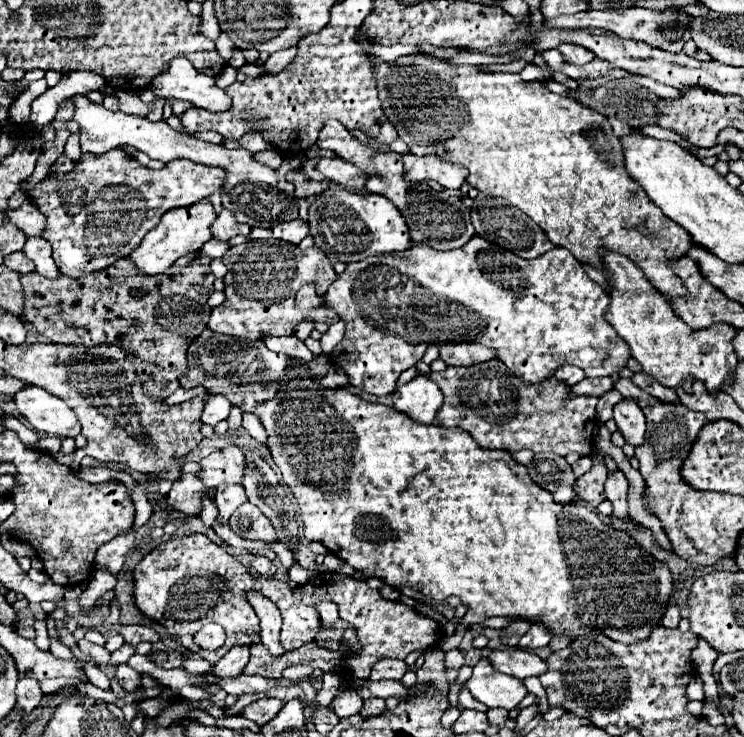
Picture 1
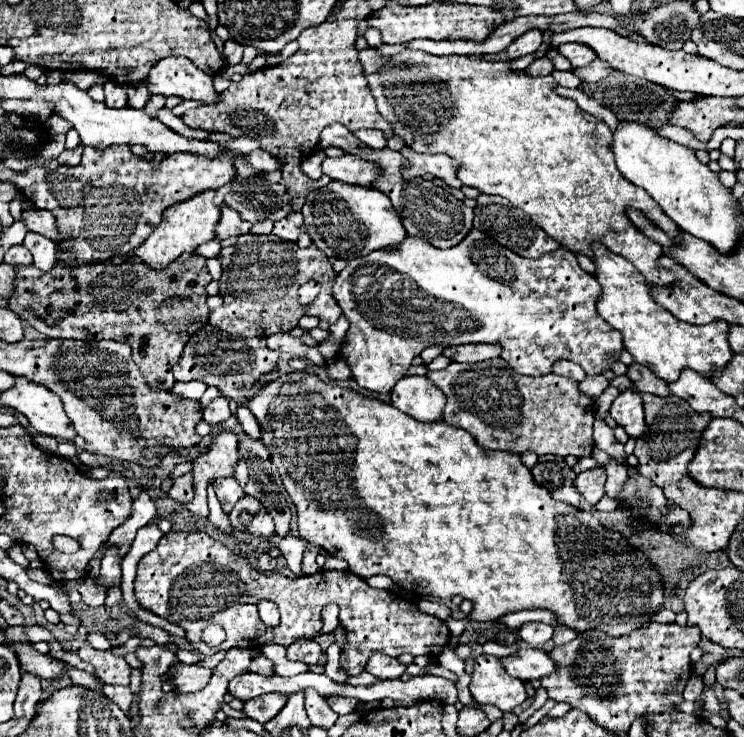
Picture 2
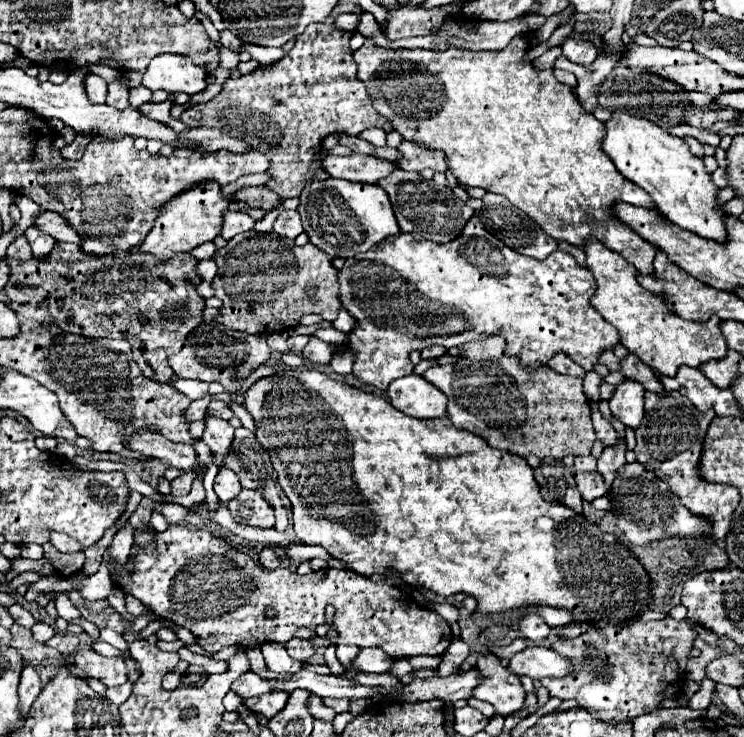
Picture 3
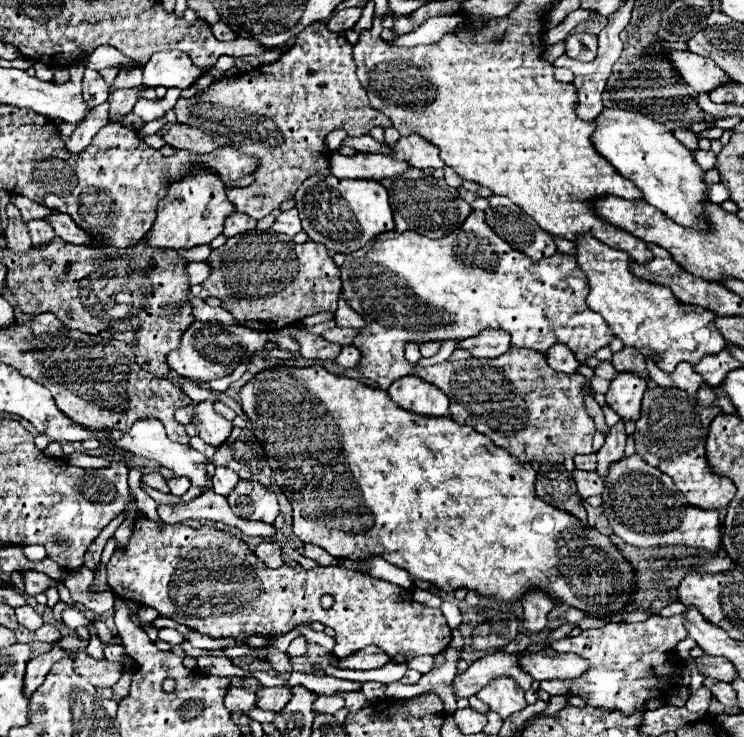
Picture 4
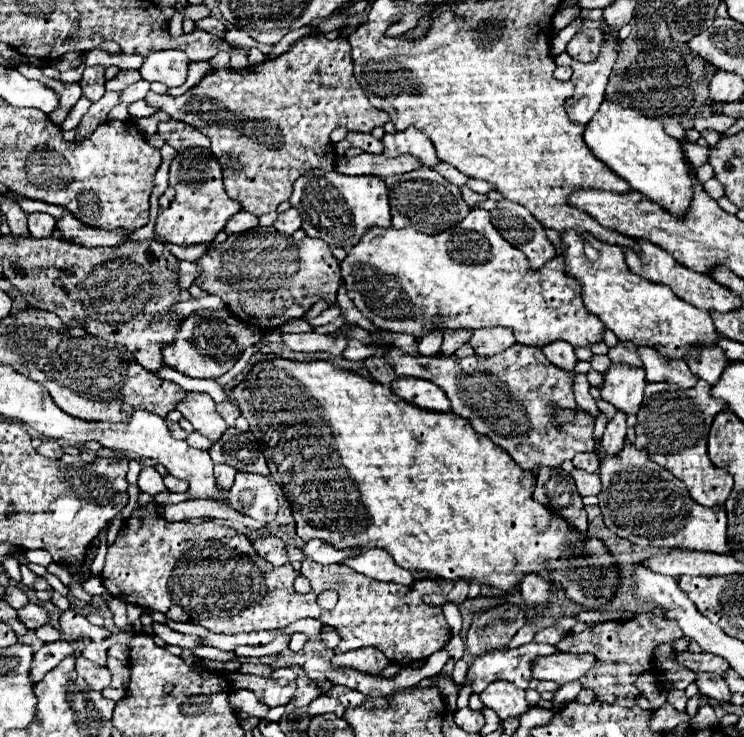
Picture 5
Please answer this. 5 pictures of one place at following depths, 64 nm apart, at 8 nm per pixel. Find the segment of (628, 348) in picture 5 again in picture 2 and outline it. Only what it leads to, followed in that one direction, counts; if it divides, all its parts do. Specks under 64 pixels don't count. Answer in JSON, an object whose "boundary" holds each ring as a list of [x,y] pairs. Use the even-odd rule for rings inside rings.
{"boundary":[[[632,364],[628,368],[628,378],[634,382],[634,386],[640,392],[650,392],[650,394],[656,394],[656,396],[670,396],[672,394],[664,380],[660,380],[658,376],[654,376],[652,370],[648,370],[640,364]]]}

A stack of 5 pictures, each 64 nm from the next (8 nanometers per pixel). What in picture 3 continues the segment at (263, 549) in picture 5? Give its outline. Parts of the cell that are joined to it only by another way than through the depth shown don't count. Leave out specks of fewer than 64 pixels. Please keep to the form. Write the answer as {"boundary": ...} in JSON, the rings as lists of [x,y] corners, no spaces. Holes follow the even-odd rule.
{"boundary":[[[264,548],[260,552],[260,556],[258,556],[258,562],[260,562],[260,566],[264,566],[268,570],[274,570],[274,568],[280,566],[280,562],[278,562],[278,558],[276,558],[276,554],[274,554],[272,548]]]}

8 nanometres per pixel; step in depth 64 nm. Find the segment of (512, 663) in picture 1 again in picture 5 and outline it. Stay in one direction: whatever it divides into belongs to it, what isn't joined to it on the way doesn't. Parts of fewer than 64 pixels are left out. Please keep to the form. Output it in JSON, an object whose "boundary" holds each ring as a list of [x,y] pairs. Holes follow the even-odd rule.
{"boundary":[[[556,652],[552,656],[538,656],[532,662],[532,674],[536,680],[552,680],[552,682],[566,684],[566,682],[580,680],[592,666],[594,666],[592,654]]]}

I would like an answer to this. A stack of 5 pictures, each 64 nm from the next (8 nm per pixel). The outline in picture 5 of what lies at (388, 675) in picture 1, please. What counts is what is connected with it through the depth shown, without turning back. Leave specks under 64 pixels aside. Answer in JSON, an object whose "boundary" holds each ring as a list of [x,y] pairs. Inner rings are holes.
{"boundary":[[[360,648],[346,654],[336,654],[332,664],[336,668],[354,668],[360,672],[378,672],[388,666],[388,658],[378,648]]]}

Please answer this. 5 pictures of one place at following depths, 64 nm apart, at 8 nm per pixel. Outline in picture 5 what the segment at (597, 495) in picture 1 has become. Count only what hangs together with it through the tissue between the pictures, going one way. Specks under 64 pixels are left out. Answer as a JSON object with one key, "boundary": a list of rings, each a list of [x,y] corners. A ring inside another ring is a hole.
{"boundary":[[[574,468],[572,470],[572,478],[576,482],[576,488],[578,488],[580,496],[590,496],[590,494],[598,494],[600,492],[600,476],[596,472],[590,474],[590,472]]]}

